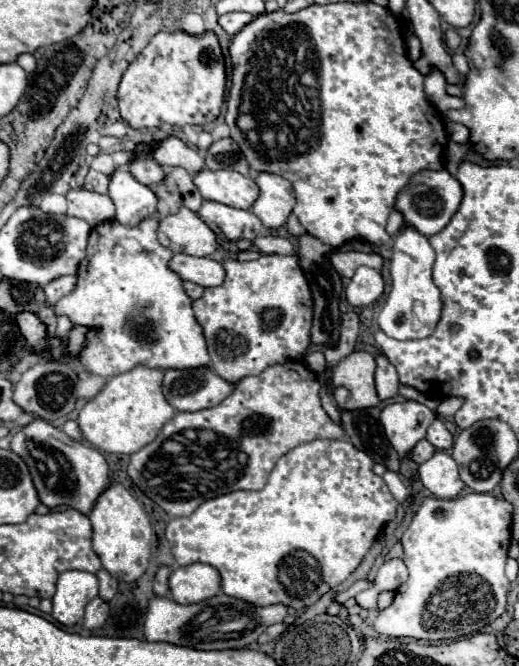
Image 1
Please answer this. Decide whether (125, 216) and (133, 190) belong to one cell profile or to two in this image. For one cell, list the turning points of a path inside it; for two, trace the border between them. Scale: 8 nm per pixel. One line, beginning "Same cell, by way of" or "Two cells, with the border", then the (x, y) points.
Same cell, by way of (129, 202)

